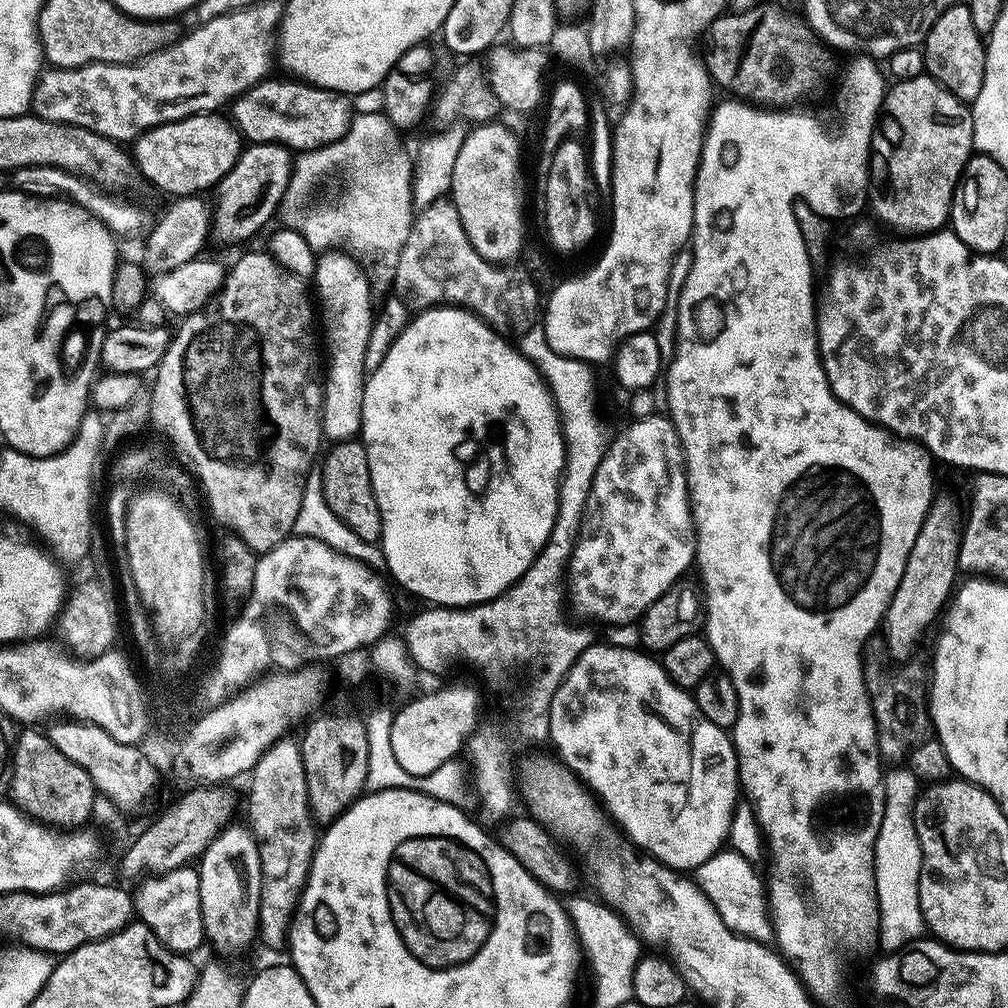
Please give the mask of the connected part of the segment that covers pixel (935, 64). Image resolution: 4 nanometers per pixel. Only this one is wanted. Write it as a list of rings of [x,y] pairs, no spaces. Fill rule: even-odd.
[[[957,2],[932,23],[932,28],[924,37],[922,51],[925,73],[937,80],[947,92],[965,102],[978,98],[986,70],[986,40],[978,30],[974,30],[967,3]]]

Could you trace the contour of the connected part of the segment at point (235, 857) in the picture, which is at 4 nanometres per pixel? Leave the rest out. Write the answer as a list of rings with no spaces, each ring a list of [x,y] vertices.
[[[247,827],[223,828],[198,858],[202,922],[207,943],[224,956],[236,956],[257,939],[262,890],[262,858],[260,846]]]

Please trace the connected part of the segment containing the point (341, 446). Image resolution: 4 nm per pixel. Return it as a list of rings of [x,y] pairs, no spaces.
[[[351,438],[333,443],[331,447],[329,452],[327,449],[323,453],[321,463],[322,494],[325,495],[326,504],[364,542],[379,545],[382,518],[370,482],[365,445],[359,439]]]

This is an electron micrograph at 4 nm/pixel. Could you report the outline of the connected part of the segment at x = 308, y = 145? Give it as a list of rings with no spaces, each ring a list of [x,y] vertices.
[[[265,78],[252,88],[247,88],[231,105],[231,119],[245,141],[283,144],[289,150],[302,153],[338,142],[348,133],[354,109],[347,95],[331,92],[329,88],[317,88],[315,84],[306,84],[295,78],[272,79]]]

